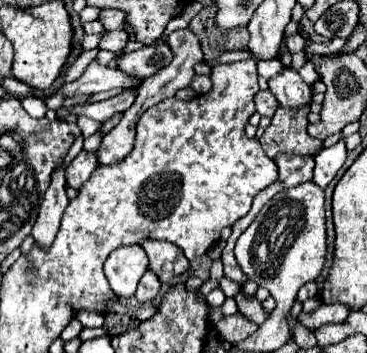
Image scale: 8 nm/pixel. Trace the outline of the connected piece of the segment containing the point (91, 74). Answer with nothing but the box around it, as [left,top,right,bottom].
[47,59,139,109]

